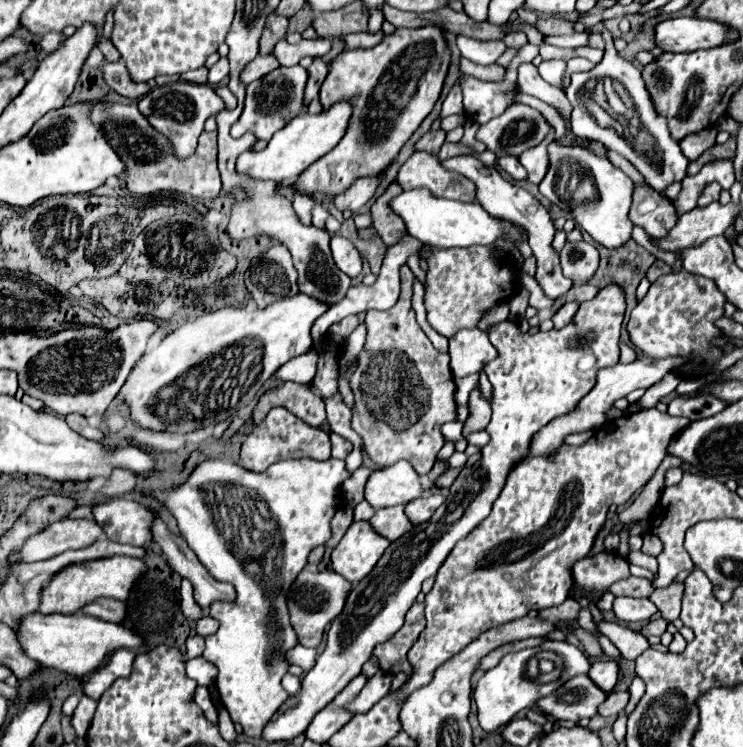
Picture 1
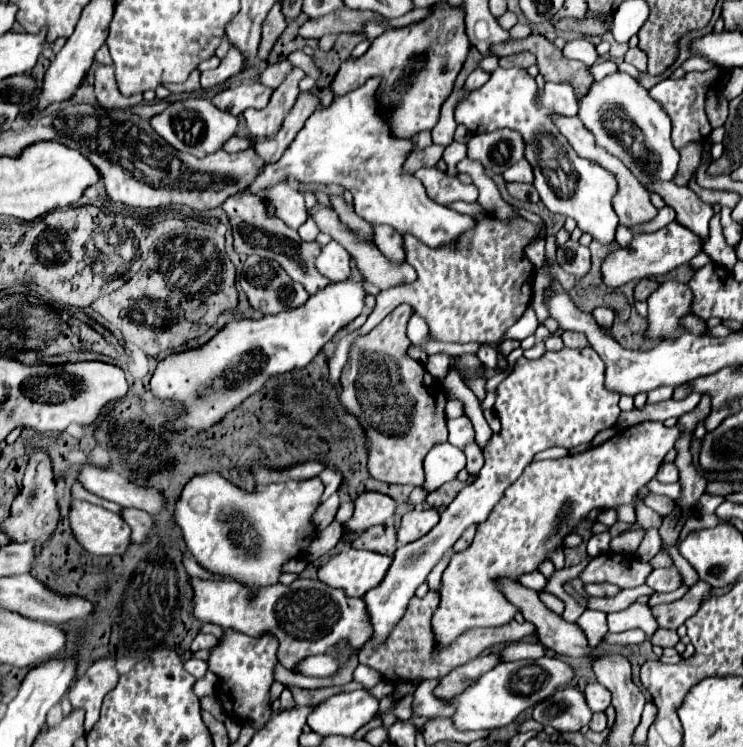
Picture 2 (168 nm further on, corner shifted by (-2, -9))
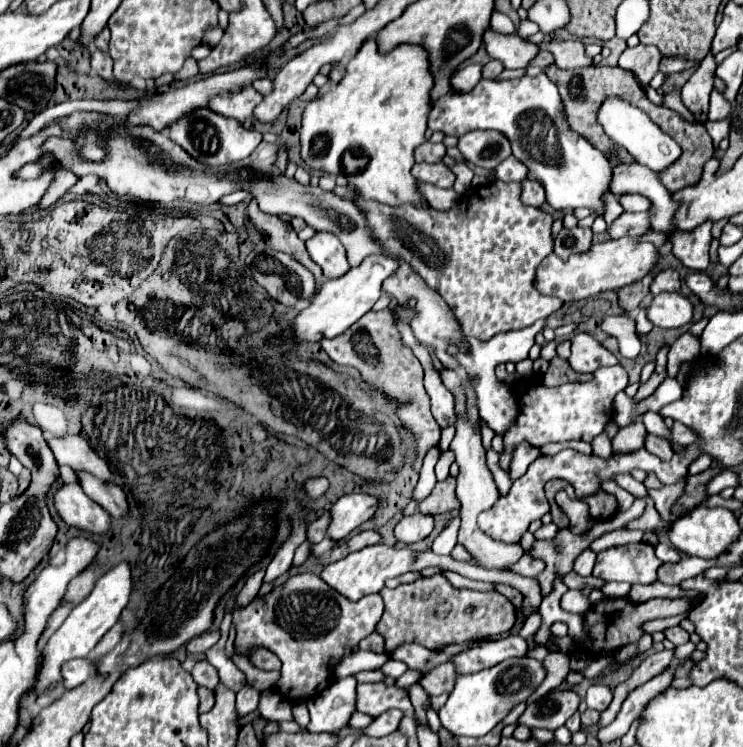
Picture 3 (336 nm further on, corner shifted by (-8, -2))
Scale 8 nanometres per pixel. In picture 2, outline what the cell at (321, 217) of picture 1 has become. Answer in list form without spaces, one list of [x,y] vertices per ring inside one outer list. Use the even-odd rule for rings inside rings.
[[[306,220],[300,228],[298,228],[298,236],[306,242],[312,242],[316,236],[318,236],[318,230],[314,228],[314,222],[312,220]]]

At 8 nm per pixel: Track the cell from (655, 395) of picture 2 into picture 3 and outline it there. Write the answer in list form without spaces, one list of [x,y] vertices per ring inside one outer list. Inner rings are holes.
[[[686,331],[668,351],[668,375],[676,377],[680,365],[698,359],[698,355],[700,355],[700,337]]]

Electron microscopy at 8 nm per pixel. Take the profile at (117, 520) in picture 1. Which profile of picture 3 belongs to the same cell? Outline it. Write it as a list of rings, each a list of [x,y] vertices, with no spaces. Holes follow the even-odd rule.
[[[78,483],[62,485],[56,495],[56,509],[60,517],[82,531],[94,533],[94,535],[106,535],[112,529],[112,517],[106,509],[96,505],[82,489]]]

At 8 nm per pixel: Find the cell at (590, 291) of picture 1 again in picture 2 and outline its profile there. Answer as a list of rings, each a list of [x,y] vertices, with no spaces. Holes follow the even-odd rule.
[[[596,308],[596,310],[594,310],[594,318],[596,318],[596,322],[598,322],[602,328],[610,330],[610,328],[612,328],[612,322],[614,322],[614,312],[612,312],[610,308]]]

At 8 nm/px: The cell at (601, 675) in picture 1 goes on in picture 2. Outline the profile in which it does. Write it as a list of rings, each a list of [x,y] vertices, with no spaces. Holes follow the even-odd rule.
[[[590,684],[584,690],[586,696],[586,704],[590,706],[592,712],[604,712],[610,706],[610,694],[606,694],[606,690],[598,684]]]

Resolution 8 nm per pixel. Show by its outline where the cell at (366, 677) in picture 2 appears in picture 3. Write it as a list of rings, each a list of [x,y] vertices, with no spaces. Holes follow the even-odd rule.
[[[352,651],[348,653],[334,669],[334,677],[344,678],[346,675],[354,675],[358,671],[374,671],[380,669],[388,661],[386,653],[374,653],[374,651]]]

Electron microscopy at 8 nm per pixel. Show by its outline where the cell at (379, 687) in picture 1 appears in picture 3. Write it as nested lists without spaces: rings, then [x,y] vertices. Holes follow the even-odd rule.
[[[344,677],[328,685],[316,697],[310,697],[310,723],[308,731],[342,731],[356,711],[356,679]]]

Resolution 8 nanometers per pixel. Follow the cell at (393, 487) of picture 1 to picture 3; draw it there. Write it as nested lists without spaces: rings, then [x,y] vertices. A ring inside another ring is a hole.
[[[350,493],[340,497],[330,509],[332,523],[328,527],[328,535],[336,541],[348,537],[348,533],[374,517],[378,505],[380,499],[368,493]]]

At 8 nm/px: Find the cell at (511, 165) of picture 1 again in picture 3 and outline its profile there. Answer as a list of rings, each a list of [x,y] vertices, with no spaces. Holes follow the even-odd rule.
[[[524,179],[522,181],[522,203],[524,205],[532,205],[532,207],[540,207],[546,197],[544,197],[544,187],[538,183],[538,181],[528,181]]]

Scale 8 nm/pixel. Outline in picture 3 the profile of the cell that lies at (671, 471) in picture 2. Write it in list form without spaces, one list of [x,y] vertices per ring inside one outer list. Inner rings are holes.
[[[648,433],[644,445],[646,445],[646,449],[648,449],[650,453],[654,453],[656,457],[660,457],[660,459],[664,459],[664,461],[670,461],[670,459],[674,457],[672,445],[670,445],[666,439],[658,437],[658,435],[650,435],[650,433]]]

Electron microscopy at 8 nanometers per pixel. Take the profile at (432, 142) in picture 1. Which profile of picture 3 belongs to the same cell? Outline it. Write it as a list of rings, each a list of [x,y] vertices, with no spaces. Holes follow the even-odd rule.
[[[430,141],[422,143],[422,145],[414,151],[416,163],[422,163],[422,161],[426,161],[426,163],[438,163],[438,161],[442,161],[444,155],[446,155],[444,143],[430,143]]]

